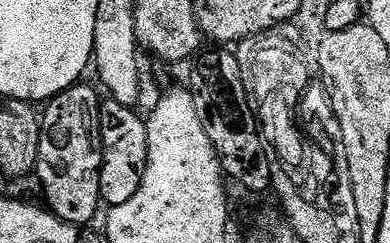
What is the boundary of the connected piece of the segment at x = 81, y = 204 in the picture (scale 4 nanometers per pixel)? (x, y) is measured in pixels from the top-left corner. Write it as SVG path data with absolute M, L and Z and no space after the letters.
M79 83L72 88L58 93L45 106L45 113L40 120L38 141L38 162L35 165L35 178L38 177L44 195L45 204L55 217L69 225L86 227L96 215L98 207L102 205L100 191L100 171L102 170L102 136L99 135L99 119L102 103L97 93L87 83Z

